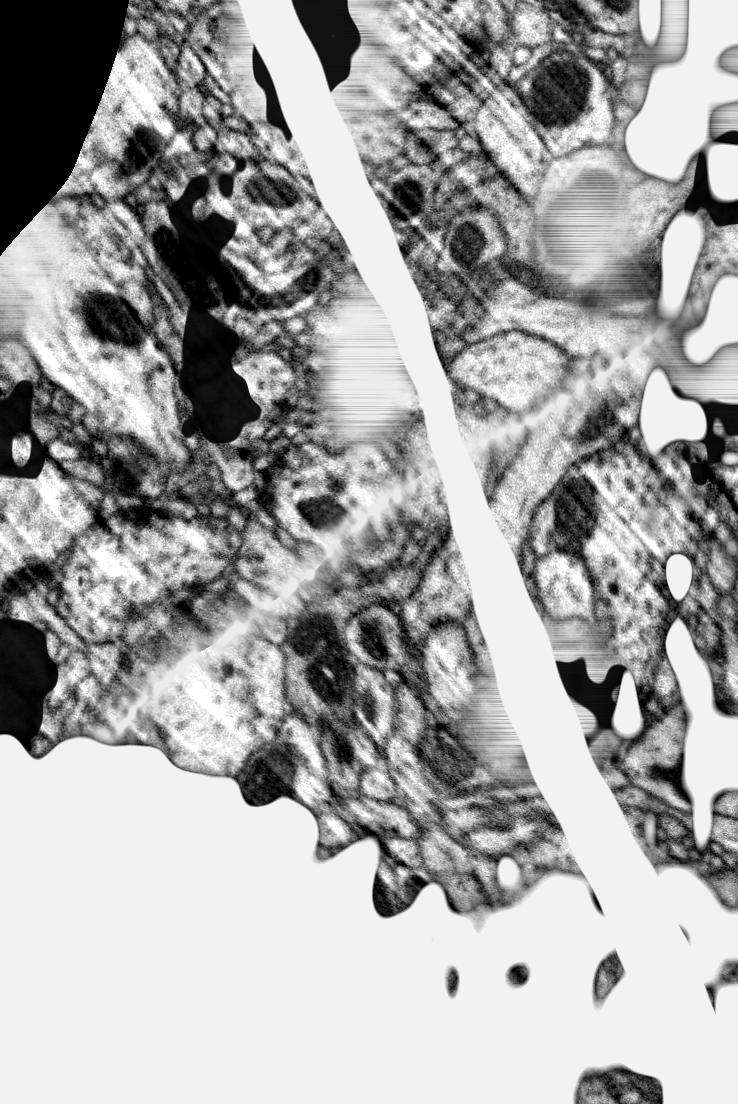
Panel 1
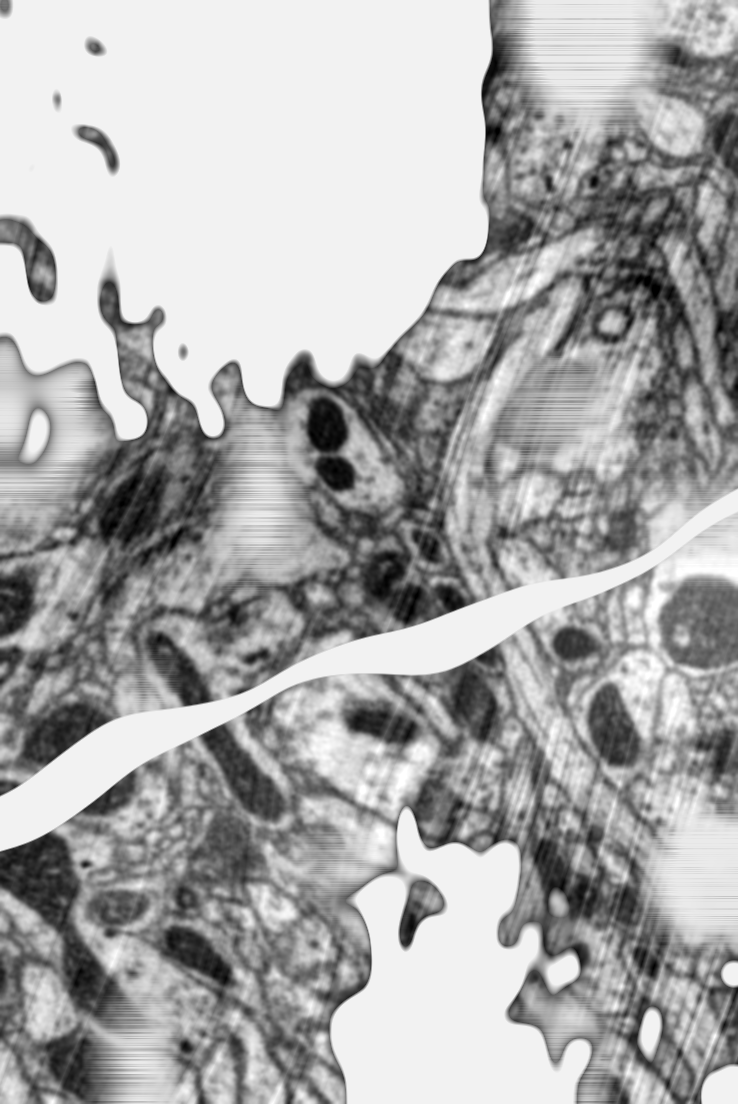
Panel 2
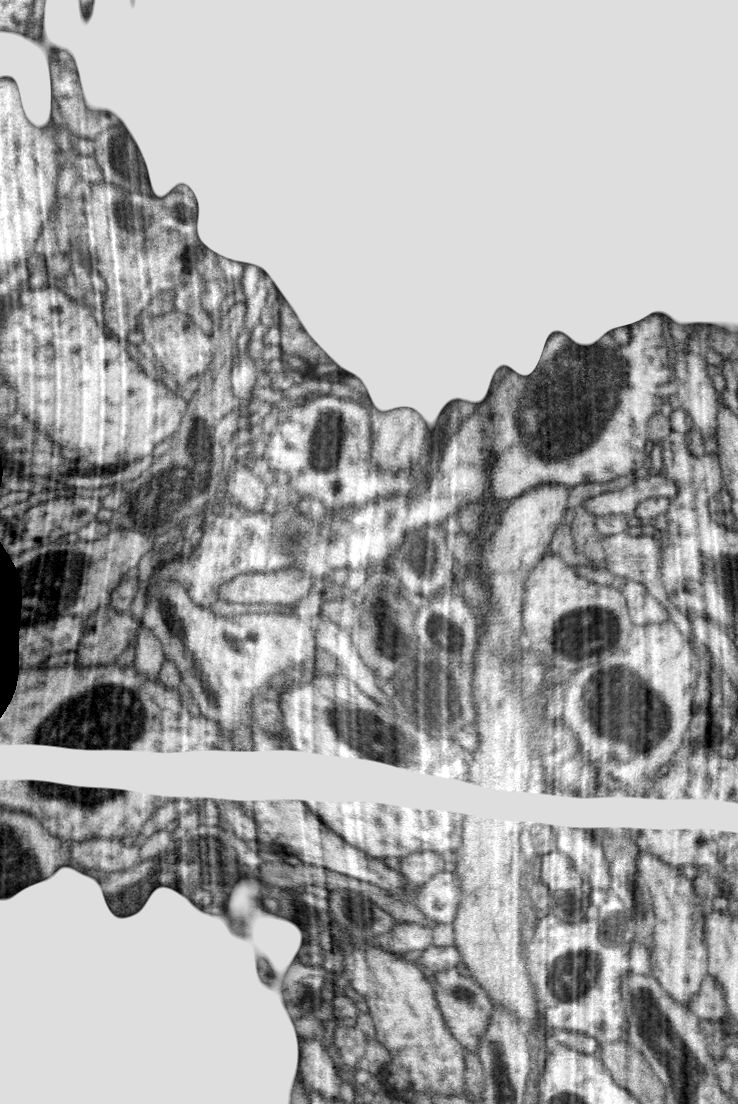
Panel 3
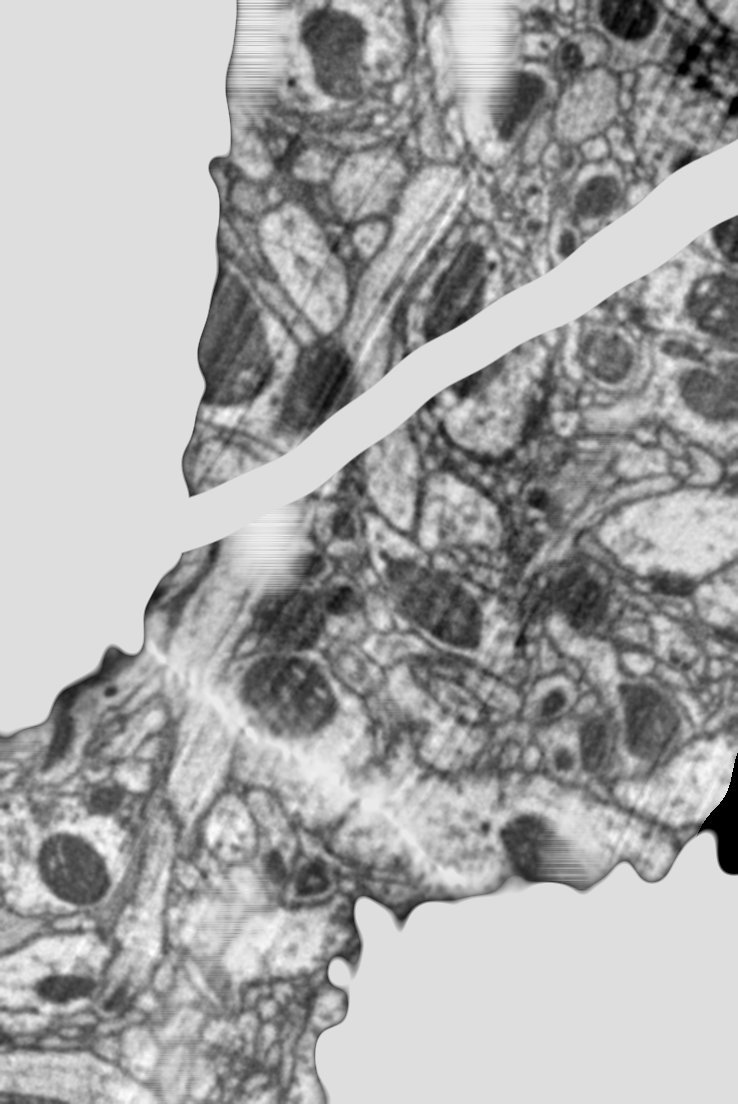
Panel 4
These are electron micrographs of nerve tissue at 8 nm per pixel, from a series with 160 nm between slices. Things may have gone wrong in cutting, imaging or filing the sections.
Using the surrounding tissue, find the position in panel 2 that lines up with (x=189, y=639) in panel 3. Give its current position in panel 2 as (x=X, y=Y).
(x=170, y=643)

